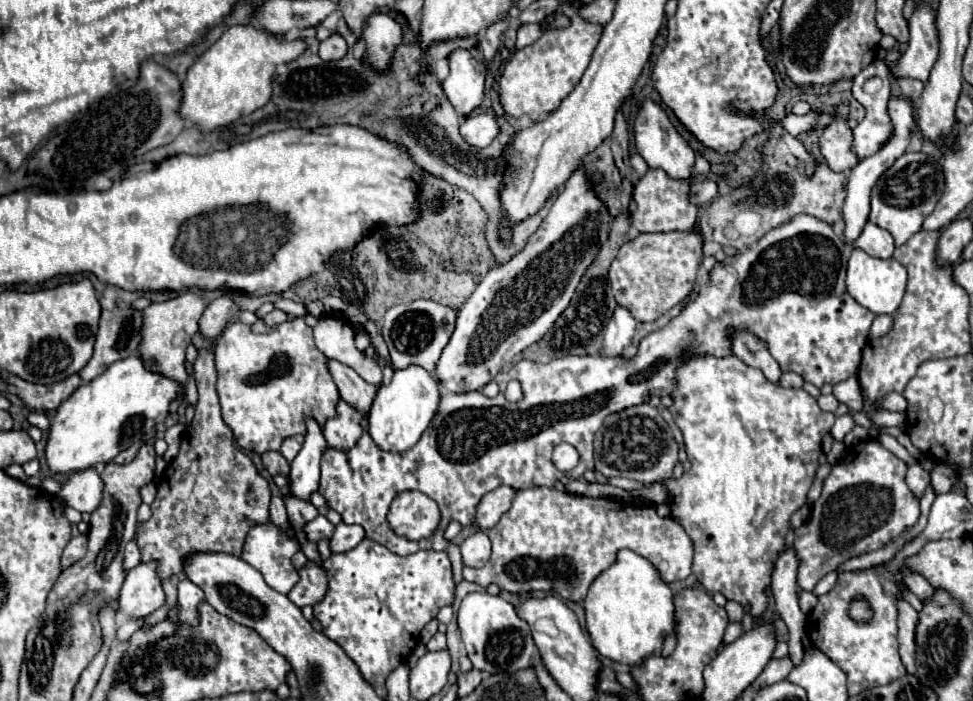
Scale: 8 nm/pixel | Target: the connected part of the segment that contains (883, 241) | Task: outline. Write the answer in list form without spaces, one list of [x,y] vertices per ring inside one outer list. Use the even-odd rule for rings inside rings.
[[[867,222],[863,226],[861,236],[851,246],[861,248],[863,252],[867,252],[869,256],[875,256],[875,258],[891,258],[893,250],[895,250],[891,234],[879,226],[875,226],[873,222]]]

